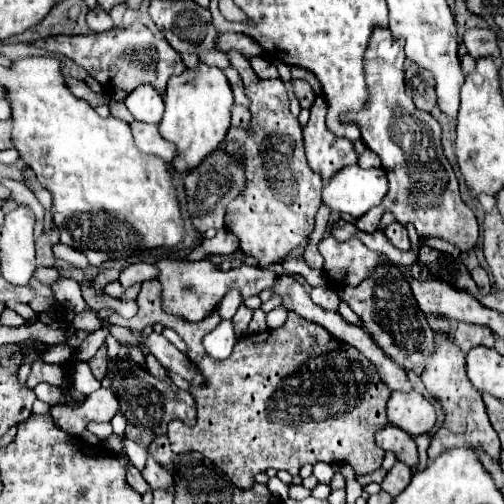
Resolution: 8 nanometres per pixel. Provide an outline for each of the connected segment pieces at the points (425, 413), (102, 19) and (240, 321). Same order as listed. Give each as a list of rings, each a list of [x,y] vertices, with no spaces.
[[[417,390],[391,392],[387,402],[387,418],[411,436],[429,432],[437,422],[437,412],[433,404]]]
[[[95,8],[95,10],[89,10],[87,14],[87,24],[91,28],[91,32],[107,32],[113,28],[113,20],[109,18],[109,14],[101,8]]]
[[[239,306],[237,314],[233,316],[233,324],[235,324],[235,336],[245,336],[247,334],[247,326],[253,318],[253,310],[247,308],[247,306]]]

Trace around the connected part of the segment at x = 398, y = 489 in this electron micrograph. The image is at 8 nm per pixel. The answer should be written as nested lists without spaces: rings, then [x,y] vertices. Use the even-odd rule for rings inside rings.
[[[397,462],[397,464],[387,472],[385,480],[381,482],[381,488],[383,488],[385,492],[389,492],[391,496],[399,496],[399,494],[407,488],[407,484],[411,482],[411,476],[413,476],[411,468],[409,468],[405,462]]]

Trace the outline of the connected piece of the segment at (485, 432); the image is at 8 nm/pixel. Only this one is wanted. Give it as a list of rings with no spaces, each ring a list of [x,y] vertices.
[[[435,332],[435,352],[431,352],[431,356],[427,356],[421,380],[423,380],[425,388],[441,402],[441,406],[445,410],[445,424],[443,424],[443,428],[439,428],[433,434],[431,446],[427,450],[429,460],[437,458],[445,450],[459,448],[459,446],[483,448],[493,460],[499,460],[501,446],[499,446],[497,432],[489,424],[489,418],[487,418],[487,412],[485,412],[485,404],[483,404],[483,398],[479,394],[479,390],[475,390],[473,384],[467,380],[465,354],[457,346],[457,342],[453,340],[451,334],[445,336],[441,332]]]

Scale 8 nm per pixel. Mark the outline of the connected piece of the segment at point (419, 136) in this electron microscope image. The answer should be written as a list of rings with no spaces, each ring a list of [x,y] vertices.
[[[375,28],[364,54],[364,66],[371,96],[367,108],[351,118],[359,122],[361,138],[381,158],[381,168],[389,178],[389,192],[381,202],[385,212],[391,212],[403,226],[413,224],[421,238],[441,238],[459,246],[463,254],[469,252],[479,238],[477,218],[461,200],[455,172],[441,148],[441,126],[429,112],[417,110],[405,94],[403,40],[393,38],[391,30]]]

